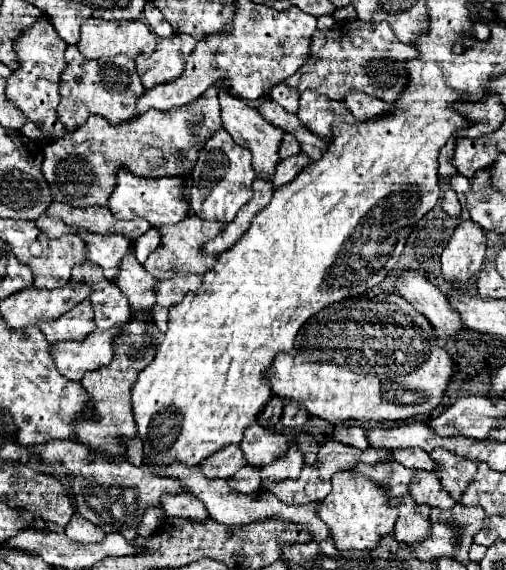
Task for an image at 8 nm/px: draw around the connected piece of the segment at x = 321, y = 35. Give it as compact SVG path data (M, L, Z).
M352 20L352 22L336 22L336 26L332 30L318 30L312 38L312 46L310 46L310 58L308 62L296 72L292 74L292 78L286 78L284 82L300 92L304 90L316 90L332 100L344 100L344 94L348 90L364 90L366 94L372 94L384 102L392 102L392 98L396 98L396 94L400 94L400 86L404 86L404 58L414 58L416 52L412 50L412 44L404 44L400 42L390 26L386 22L378 22L378 24L366 24L360 20Z

